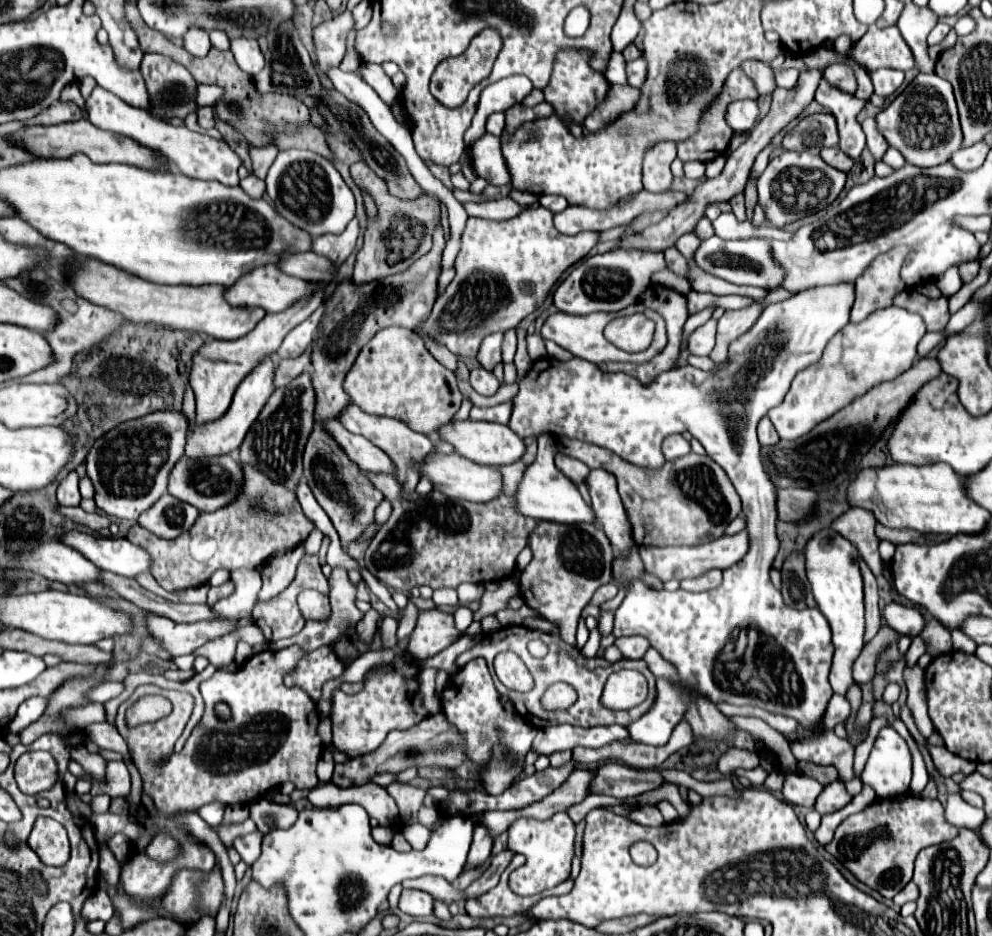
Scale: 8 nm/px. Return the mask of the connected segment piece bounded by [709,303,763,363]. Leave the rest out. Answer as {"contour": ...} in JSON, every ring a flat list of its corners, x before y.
{"contour":[[753,303,751,307,739,309,739,311,725,311,725,315,717,323,717,343,709,359,713,359,715,363,725,363,729,343,739,335,743,335,757,321,761,311,763,311,763,305,759,303]]}

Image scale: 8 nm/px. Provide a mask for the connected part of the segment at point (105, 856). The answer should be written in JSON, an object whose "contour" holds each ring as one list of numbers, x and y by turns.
{"contour":[[105,843,99,845,99,855,101,855,101,865,99,865,99,869,105,873,105,877,107,877,107,881,109,881,111,885,117,885,117,881,119,881,119,863,115,861,113,853,105,849]]}

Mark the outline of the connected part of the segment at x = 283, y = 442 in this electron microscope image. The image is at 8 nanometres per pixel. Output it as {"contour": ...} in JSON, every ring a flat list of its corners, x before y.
{"contour":[[309,373,299,375,287,387,275,389,259,419,247,431,241,447,239,447,239,461,263,471,275,483,283,483,289,491,295,491,303,473,301,473,301,455,303,447,313,431,313,411,315,411,315,393,311,387]]}

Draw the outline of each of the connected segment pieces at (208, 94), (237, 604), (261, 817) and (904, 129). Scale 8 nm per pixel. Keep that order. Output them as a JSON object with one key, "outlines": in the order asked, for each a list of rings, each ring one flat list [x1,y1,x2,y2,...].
{"outlines":[[[199,85,197,103,199,103,199,107,203,107,203,105,211,105,211,107,213,107,221,95,223,95,223,93,221,93,219,87,213,87,213,85]],[[239,569,231,573,231,579,235,583,233,595,217,601,211,609,227,619,251,619,251,609,261,591,261,575,259,571]],[[263,797,263,799,255,799,255,803,251,803,251,819,255,821,255,825,261,833,267,833,273,829,291,827,297,819,297,811,293,805,271,803]],[[919,73,903,93,899,93,889,107,875,115,875,123,887,143,895,147,907,163,915,167,935,167,947,163,949,157,961,149,963,133,959,125,959,113,953,97,953,87,947,79,935,73]]]}

